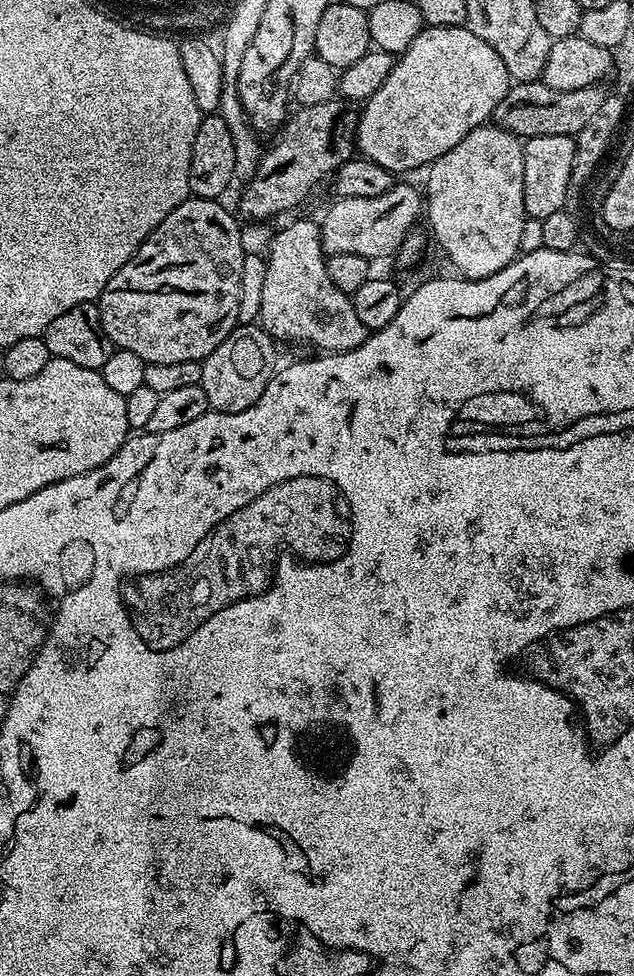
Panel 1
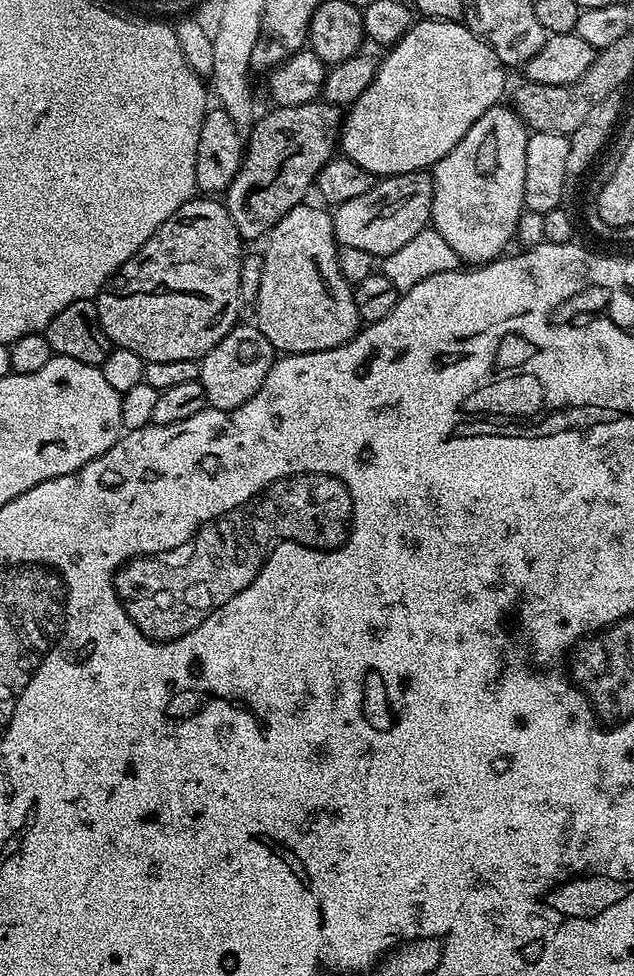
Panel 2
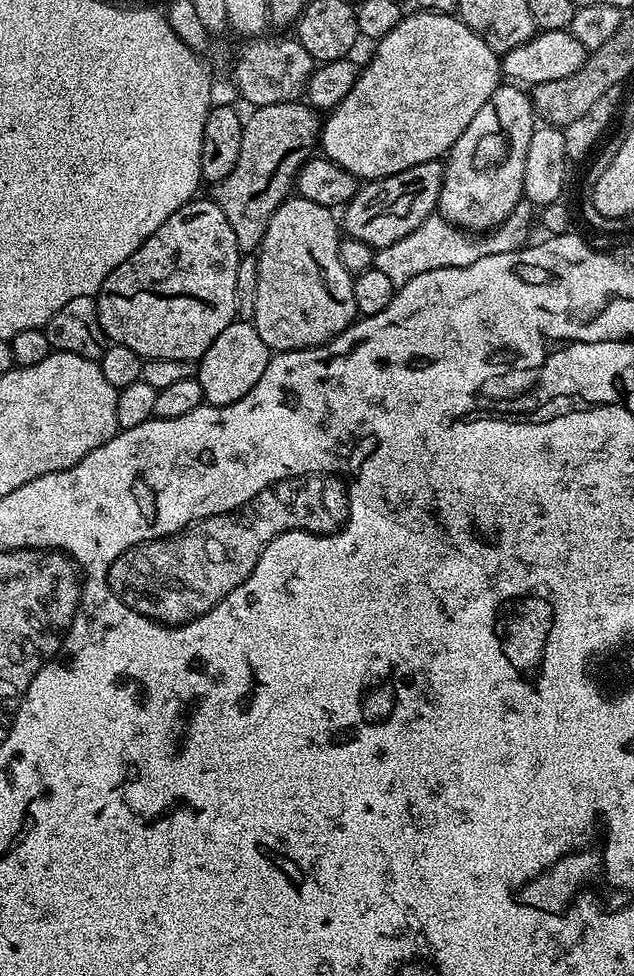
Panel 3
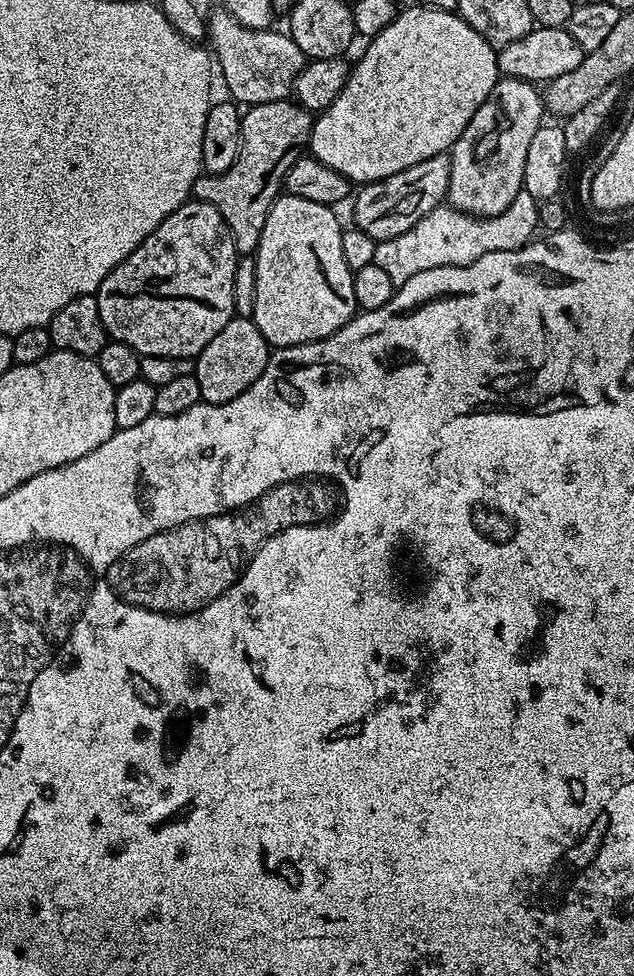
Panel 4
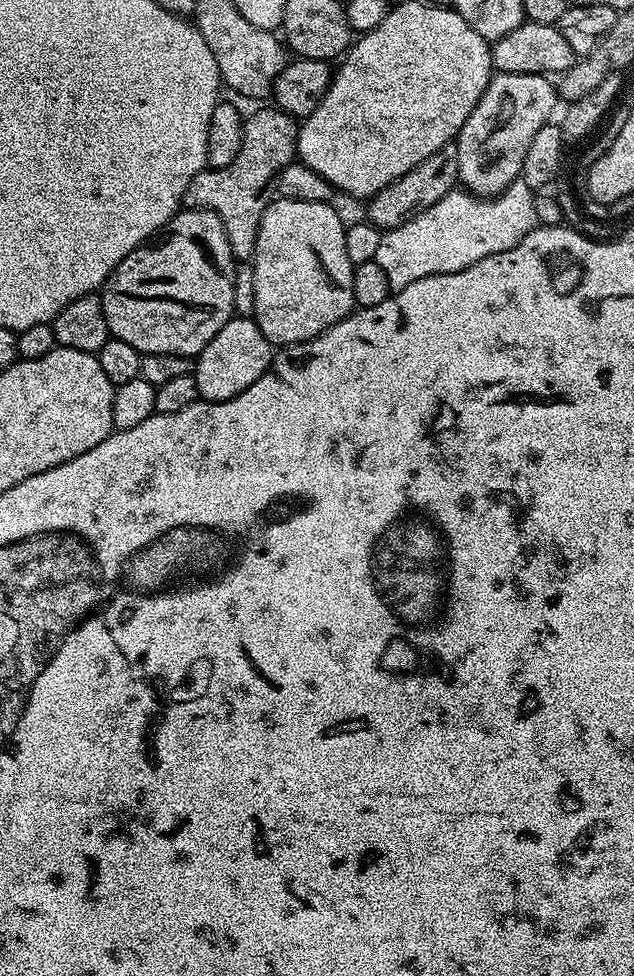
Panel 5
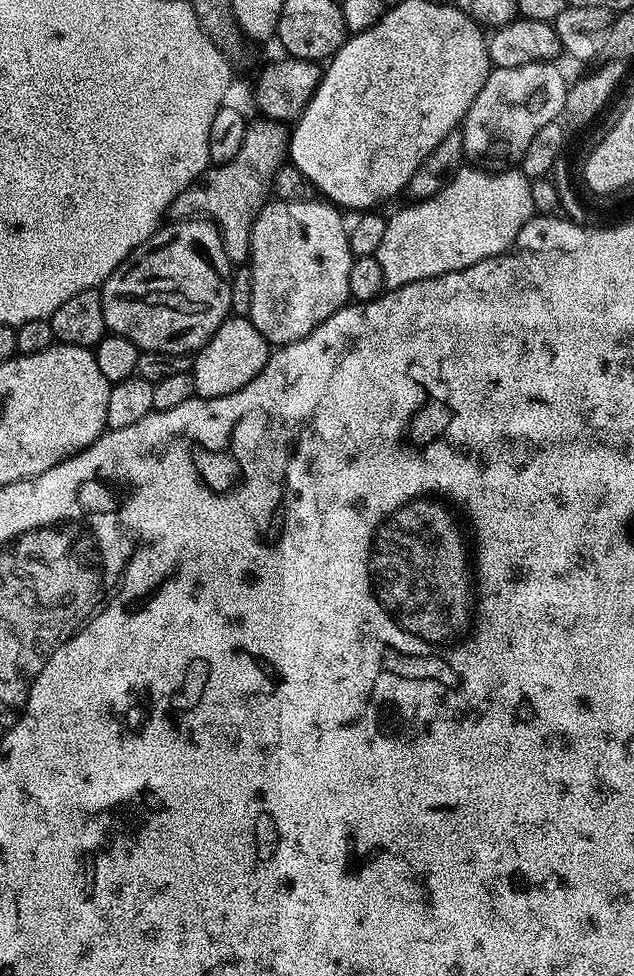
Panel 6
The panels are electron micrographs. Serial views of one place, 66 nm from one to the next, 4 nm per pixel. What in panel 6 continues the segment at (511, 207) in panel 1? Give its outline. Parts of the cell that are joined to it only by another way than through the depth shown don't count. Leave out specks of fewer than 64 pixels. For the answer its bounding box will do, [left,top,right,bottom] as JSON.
[462,62,569,172]

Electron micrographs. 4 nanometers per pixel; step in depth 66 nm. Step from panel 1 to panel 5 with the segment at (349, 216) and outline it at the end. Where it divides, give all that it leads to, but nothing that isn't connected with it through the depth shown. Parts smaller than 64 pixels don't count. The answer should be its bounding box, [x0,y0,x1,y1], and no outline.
[367,143,459,230]

